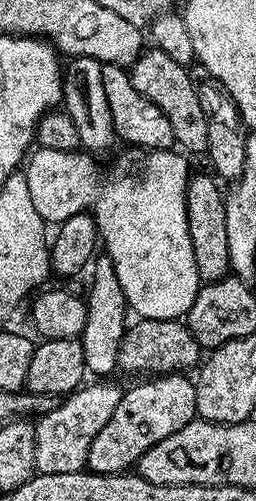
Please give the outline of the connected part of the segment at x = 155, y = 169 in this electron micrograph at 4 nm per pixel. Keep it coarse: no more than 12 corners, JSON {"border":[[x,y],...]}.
{"border":[[176,149],[26,163],[48,225],[90,212],[125,304],[187,316],[202,286]]}

